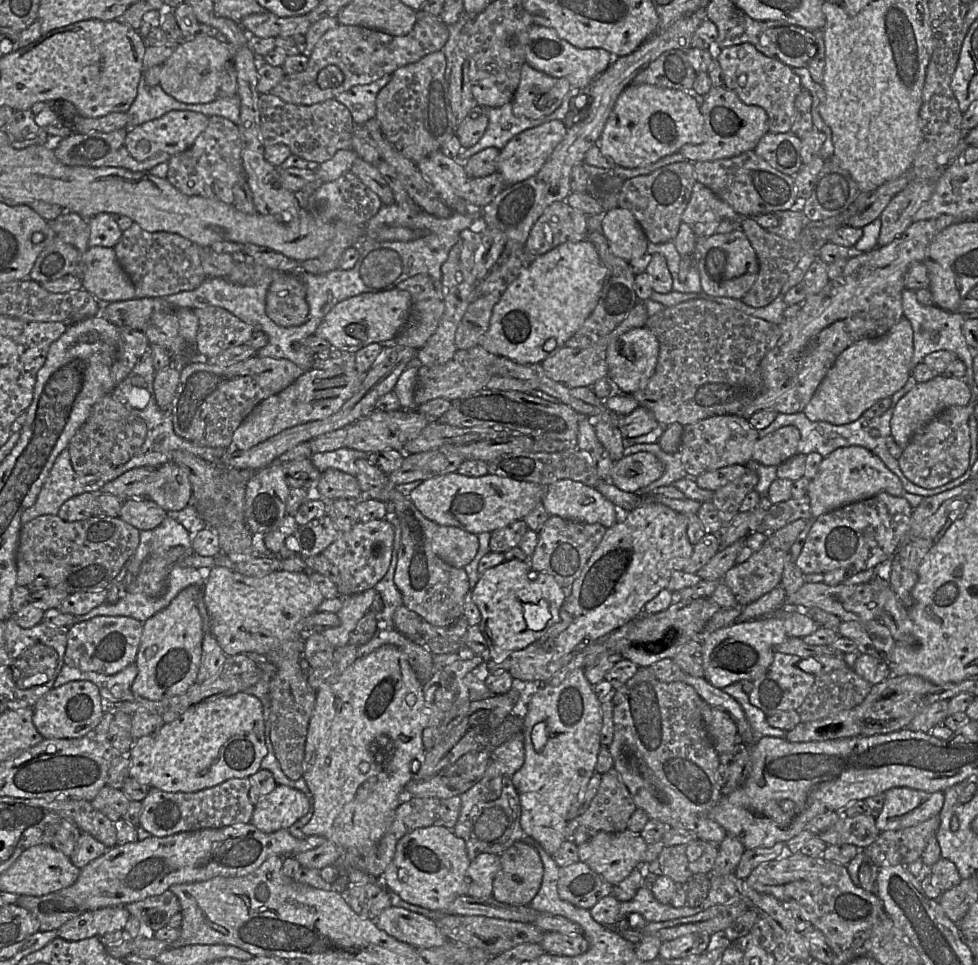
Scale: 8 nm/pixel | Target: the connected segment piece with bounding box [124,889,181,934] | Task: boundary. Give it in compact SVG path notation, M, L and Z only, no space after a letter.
M169 889L160 895L150 896L144 900L124 905L131 916L137 918L143 934L155 933L167 927L174 914L180 913L179 899Z

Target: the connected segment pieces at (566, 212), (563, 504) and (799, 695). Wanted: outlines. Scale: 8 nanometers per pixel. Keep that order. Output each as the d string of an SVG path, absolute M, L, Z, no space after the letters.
M566 201L550 204L529 232L524 244L526 259L532 262L563 243L586 239L587 218L587 214L572 208Z
M559 479L548 485L542 503L550 515L576 522L599 523L606 528L621 517L621 510L596 488L572 479Z
M775 651L774 661L754 682L754 688L749 695L750 703L761 709L766 717L778 712L797 710L812 689L817 676L800 669L799 663L803 660L798 655L784 654Z

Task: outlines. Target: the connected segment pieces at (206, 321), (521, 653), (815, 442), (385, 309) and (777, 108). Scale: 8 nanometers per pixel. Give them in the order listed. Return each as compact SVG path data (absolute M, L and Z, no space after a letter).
M207 306L194 311L198 318L196 353L199 357L212 357L246 344L254 331L251 325L224 308Z
M537 642L517 650L504 658L494 658L486 661L489 673L504 670L511 674L514 680L530 683L546 683L559 670L566 666L577 654L559 654L552 648L543 649Z
M910 375L907 379L905 385L898 391L896 391L891 396L891 406L890 408L881 416L874 417L874 418L866 418L863 415L860 416L857 420L844 425L833 425L828 422L813 422L810 421L803 412L795 413L795 414L782 414L778 413L775 420L765 429L759 431L760 437L764 437L781 427L785 426L795 426L800 431L800 441L798 443L797 452L799 454L808 455L810 453L819 453L823 458L830 455L834 450L841 448L841 447L848 447L848 446L862 446L872 453L877 455L883 463L894 473L898 474L899 479L900 477L906 477L903 472L899 469L893 467L891 463L886 458L886 454L889 454L886 446L886 439L891 435L891 427L890 427L890 420L893 415L894 408L898 401L908 393L915 385L917 381L915 378Z
M397 287L384 292L367 292L336 304L323 318L315 335L327 340L332 347L351 353L371 343L390 344L405 325L411 310L411 296Z
M750 43L730 46L714 52L714 59L718 61L723 71L725 87L736 92L745 104L760 106L766 111L769 132L790 132L795 99L803 89L801 79L793 69L776 57L765 56Z

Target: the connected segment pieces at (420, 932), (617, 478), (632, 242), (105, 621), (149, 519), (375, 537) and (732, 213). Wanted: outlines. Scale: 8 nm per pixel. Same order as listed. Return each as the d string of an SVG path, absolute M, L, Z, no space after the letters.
M391 906L373 921L388 935L417 948L439 947L448 941L435 921L407 909Z
M641 451L613 463L611 483L625 492L635 493L659 479L664 471L661 460L652 453Z
M616 207L602 215L602 233L611 252L627 262L647 252L648 239L631 211Z
M97 616L69 627L64 665L80 671L114 675L135 663L143 623L126 616Z
M145 497L123 501L119 517L139 531L156 528L168 516L168 512L156 502Z
M386 519L358 521L351 529L339 532L337 539L321 553L338 569L339 596L348 597L375 587L389 568L393 542L394 528Z
M697 181L694 184L694 186L693 186L693 190L692 190L692 194L691 194L691 198L689 200L689 203L688 203L685 211L682 214L682 222L685 222L685 223L689 224L690 226L692 226L693 224L695 224L697 222L713 221L713 220L716 220L716 219L719 219L719 220L739 220L740 217L745 217L745 216L740 216L727 202L725 202L722 199L720 199L712 190L710 190L704 184L702 184L701 182Z

